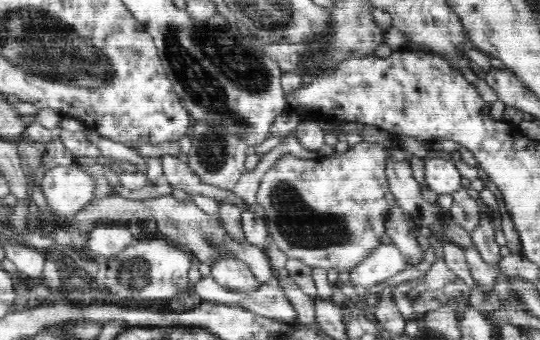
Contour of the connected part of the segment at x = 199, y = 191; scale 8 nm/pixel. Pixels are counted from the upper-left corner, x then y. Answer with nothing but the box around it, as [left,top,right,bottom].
[160,155,265,217]

